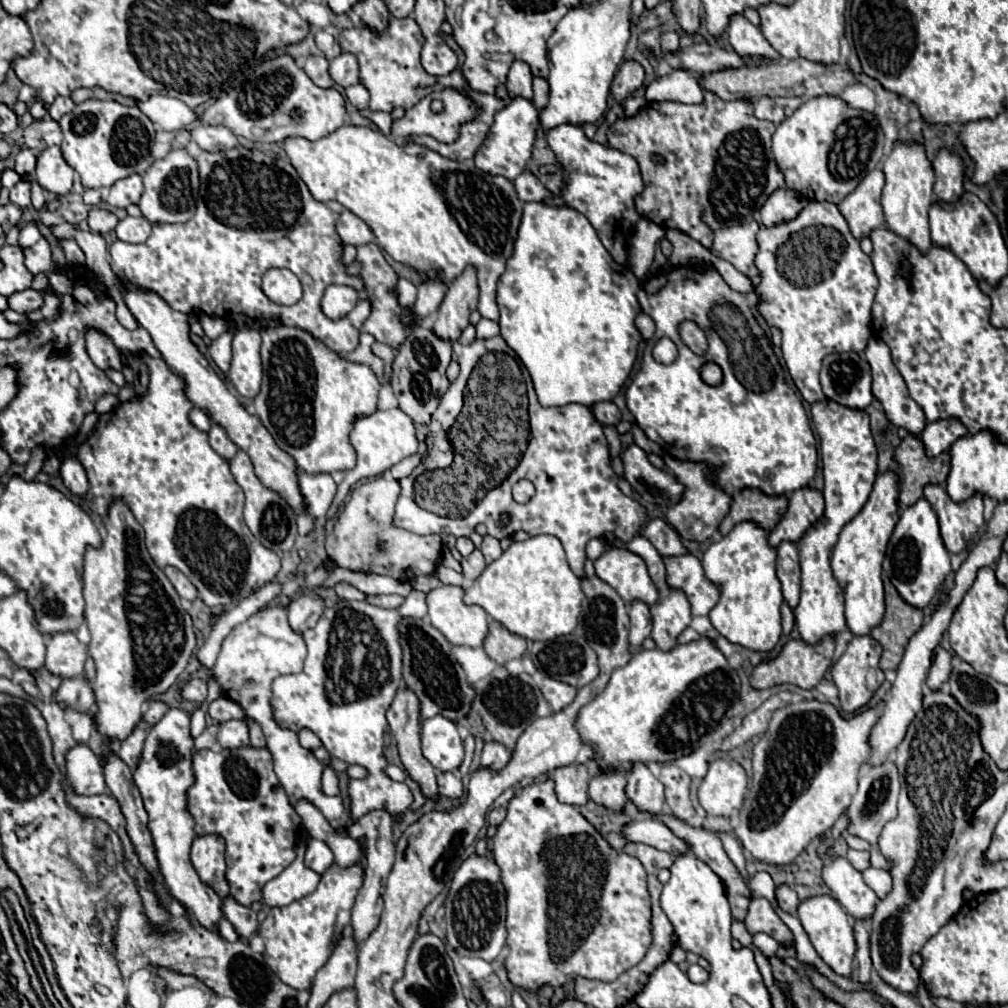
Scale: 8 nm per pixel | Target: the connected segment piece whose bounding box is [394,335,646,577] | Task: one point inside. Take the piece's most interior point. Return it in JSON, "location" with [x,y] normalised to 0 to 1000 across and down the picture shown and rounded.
{"location":[572,495]}

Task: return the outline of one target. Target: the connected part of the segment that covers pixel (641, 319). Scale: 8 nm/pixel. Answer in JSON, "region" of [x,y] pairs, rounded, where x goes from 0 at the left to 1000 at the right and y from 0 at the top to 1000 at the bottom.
{"region":[[[635,311],[635,313],[633,313],[631,324],[635,326],[635,330],[637,330],[639,336],[645,336],[645,334],[649,332],[649,318],[647,318],[647,314],[641,313],[641,311]]]}

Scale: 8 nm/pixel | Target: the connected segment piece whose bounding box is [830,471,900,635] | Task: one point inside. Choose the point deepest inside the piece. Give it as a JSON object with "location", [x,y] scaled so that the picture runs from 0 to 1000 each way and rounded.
{"location":[849,556]}

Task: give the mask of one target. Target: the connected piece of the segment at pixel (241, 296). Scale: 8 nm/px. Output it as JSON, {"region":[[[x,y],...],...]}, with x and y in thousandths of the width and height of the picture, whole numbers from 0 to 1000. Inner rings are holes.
{"region":[[[234,146],[228,150],[206,152],[200,150],[194,156],[198,164],[198,195],[200,205],[196,205],[194,213],[177,223],[151,223],[151,233],[137,243],[113,239],[107,247],[109,251],[109,265],[115,275],[139,289],[151,289],[159,293],[173,309],[179,311],[204,311],[212,314],[220,314],[222,318],[230,318],[234,322],[242,322],[248,326],[262,326],[268,322],[286,322],[298,324],[312,334],[319,336],[327,346],[335,350],[345,350],[355,344],[357,324],[367,313],[367,297],[355,299],[355,303],[337,318],[325,316],[317,307],[317,297],[327,281],[331,283],[345,283],[353,289],[361,287],[361,279],[357,273],[345,273],[343,263],[339,261],[339,247],[341,241],[335,235],[331,221],[339,211],[339,203],[335,199],[327,199],[327,207],[323,201],[313,199],[304,182],[296,176],[292,166],[286,160],[272,158],[256,148],[248,150],[244,146]],[[270,265],[286,265],[300,281],[302,293],[300,297],[290,303],[274,303],[270,301],[260,289],[260,273]]]}

